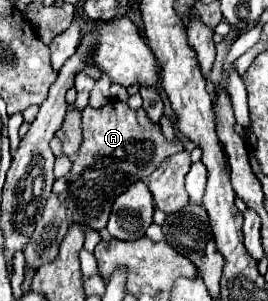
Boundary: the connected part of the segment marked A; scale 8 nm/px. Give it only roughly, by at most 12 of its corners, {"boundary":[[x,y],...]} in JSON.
{"boundary":[[110,100],[82,112],[70,222],[106,228],[114,200],[182,142]]}

